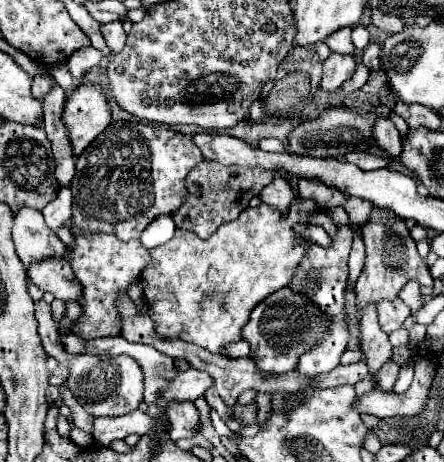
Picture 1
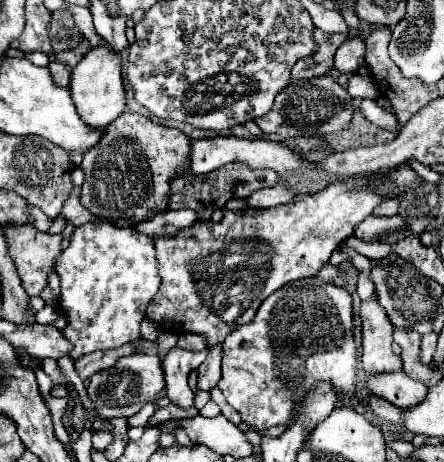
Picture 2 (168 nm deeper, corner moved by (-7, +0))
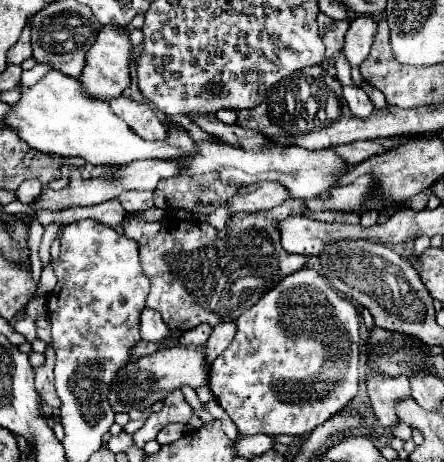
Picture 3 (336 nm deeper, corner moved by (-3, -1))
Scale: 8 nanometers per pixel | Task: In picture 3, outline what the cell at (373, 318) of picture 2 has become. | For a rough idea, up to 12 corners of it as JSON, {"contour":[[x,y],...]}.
{"contour":[[368,370],[376,418],[386,430],[400,422],[396,404],[410,396],[406,376]]}

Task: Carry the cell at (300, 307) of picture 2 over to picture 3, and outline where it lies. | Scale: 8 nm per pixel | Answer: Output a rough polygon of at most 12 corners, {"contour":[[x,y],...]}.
{"contour":[[312,268],[238,320],[210,390],[240,436],[358,392],[358,314]]}

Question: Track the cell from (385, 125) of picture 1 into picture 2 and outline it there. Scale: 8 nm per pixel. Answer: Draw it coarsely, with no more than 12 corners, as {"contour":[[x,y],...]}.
{"contour":[[362,99],[364,117],[376,127],[398,131],[398,119],[372,99]]}

